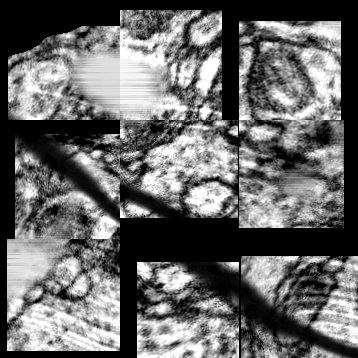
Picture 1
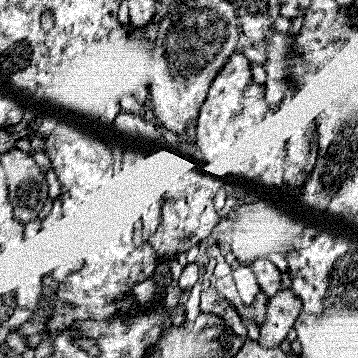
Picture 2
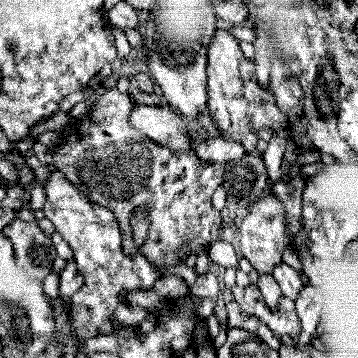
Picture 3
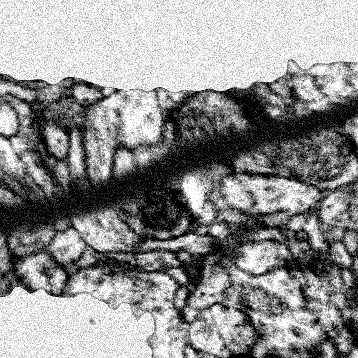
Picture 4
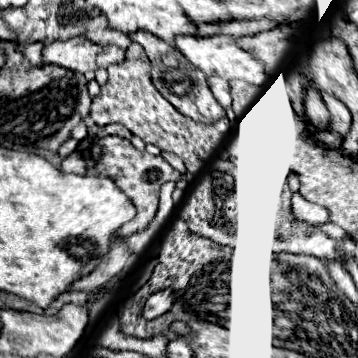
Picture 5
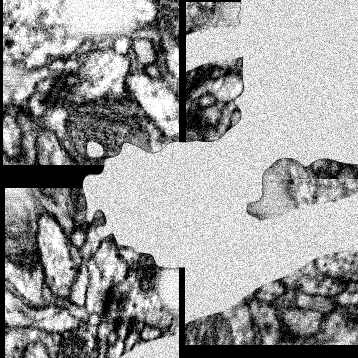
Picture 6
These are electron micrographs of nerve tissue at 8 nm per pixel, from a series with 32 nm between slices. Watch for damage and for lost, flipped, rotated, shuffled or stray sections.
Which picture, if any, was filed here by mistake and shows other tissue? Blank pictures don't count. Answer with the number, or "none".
5

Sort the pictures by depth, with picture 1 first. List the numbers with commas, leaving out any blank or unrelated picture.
1, 2, 3, 4, 6

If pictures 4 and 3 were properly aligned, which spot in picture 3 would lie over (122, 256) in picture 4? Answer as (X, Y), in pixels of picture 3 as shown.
(283, 224)

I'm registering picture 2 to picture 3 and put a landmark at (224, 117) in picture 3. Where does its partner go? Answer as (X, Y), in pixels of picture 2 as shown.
(213, 142)

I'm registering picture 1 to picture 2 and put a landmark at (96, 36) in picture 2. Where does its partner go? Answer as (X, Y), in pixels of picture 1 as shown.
(110, 310)

